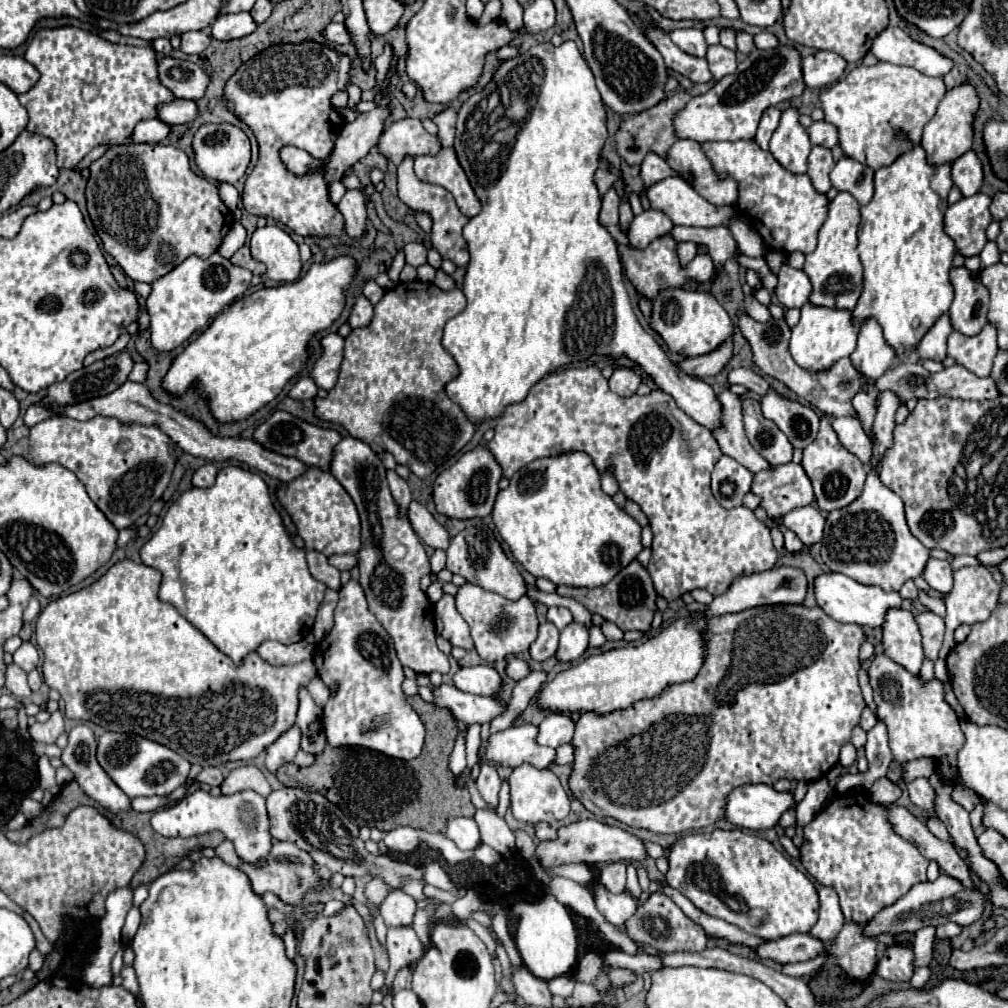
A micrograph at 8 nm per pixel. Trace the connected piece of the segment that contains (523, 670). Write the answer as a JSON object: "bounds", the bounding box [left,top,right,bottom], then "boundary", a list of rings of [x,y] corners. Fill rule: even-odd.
{"bounds":[506,657,530,679],"boundary":[[[512,657],[510,661],[508,661],[508,667],[506,667],[506,675],[508,677],[512,677],[512,679],[522,679],[522,677],[526,677],[530,671],[528,671],[528,663],[526,661],[522,661],[522,659],[516,659],[516,657]]]}

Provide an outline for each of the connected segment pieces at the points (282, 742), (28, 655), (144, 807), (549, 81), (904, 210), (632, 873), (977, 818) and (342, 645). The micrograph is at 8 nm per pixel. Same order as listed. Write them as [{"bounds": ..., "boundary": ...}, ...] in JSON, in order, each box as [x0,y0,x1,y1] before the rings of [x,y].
[{"bounds":[266,725,300,773],"boundary":[[[294,725],[290,731],[280,735],[268,749],[266,749],[266,767],[270,773],[276,773],[278,767],[292,763],[294,755],[300,749],[300,729]]]},{"bounds":[14,643,40,673],"boundary":[[[22,643],[22,647],[14,653],[14,663],[22,667],[26,673],[32,671],[38,665],[38,661],[40,661],[38,649],[32,643]]]},{"bounds":[130,797,166,811],"boundary":[[[134,797],[130,799],[134,811],[156,811],[158,807],[166,805],[164,797]]]},{"bounds":[442,41,722,431],"boundary":[[[564,41],[558,47],[552,43],[538,43],[536,47],[528,49],[526,53],[518,53],[516,57],[504,61],[496,69],[496,73],[488,81],[488,85],[480,93],[470,95],[468,101],[464,101],[464,105],[458,109],[454,151],[456,151],[456,157],[462,165],[462,169],[468,175],[470,185],[474,187],[474,191],[482,203],[482,211],[480,211],[480,215],[472,217],[470,223],[464,227],[464,239],[468,241],[468,251],[470,251],[470,263],[468,263],[468,271],[464,277],[464,295],[466,295],[468,305],[462,313],[458,313],[456,317],[452,317],[446,323],[442,345],[448,353],[452,353],[452,357],[456,359],[456,363],[460,367],[460,375],[446,385],[446,393],[454,403],[458,403],[464,409],[464,413],[468,415],[470,421],[484,421],[488,417],[500,417],[506,405],[522,401],[526,397],[526,393],[530,391],[530,387],[534,383],[538,383],[550,371],[554,371],[562,365],[570,365],[570,363],[582,363],[592,353],[606,353],[606,355],[614,355],[614,357],[628,355],[630,359],[634,359],[642,367],[642,371],[646,375],[650,375],[662,391],[666,391],[668,395],[674,397],[676,405],[686,415],[690,415],[694,421],[698,421],[706,429],[716,431],[718,427],[722,427],[722,403],[718,401],[714,389],[708,383],[704,383],[702,379],[682,375],[678,371],[678,367],[658,347],[654,337],[648,335],[640,327],[640,323],[630,307],[630,299],[628,299],[628,293],[622,283],[622,264],[620,263],[618,245],[616,245],[614,237],[608,233],[608,229],[598,219],[602,195],[594,183],[594,173],[600,167],[600,153],[602,153],[606,139],[608,139],[606,107],[604,107],[600,91],[596,87],[594,73],[586,65],[586,61],[574,41]]]},{"bounds":[852,143,956,355],"boundary":[[[912,143],[910,151],[904,151],[892,165],[874,173],[874,197],[860,209],[862,221],[858,227],[858,251],[864,265],[864,291],[852,315],[856,325],[860,325],[870,315],[876,317],[884,329],[886,341],[894,347],[896,355],[918,345],[924,333],[942,313],[948,311],[954,299],[954,287],[948,279],[948,273],[956,245],[954,239],[944,231],[944,213],[948,209],[946,199],[952,185],[952,163],[930,165],[924,147],[920,143]]]},{"bounds":[626,865,642,897],"boundary":[[[628,865],[628,883],[626,883],[626,889],[634,893],[634,897],[640,897],[642,889],[638,885],[638,875],[636,875],[636,867],[634,865]]]},{"bounds":[970,797,988,829],"boundary":[[[980,797],[980,801],[976,803],[976,807],[970,811],[970,821],[972,821],[972,827],[974,827],[974,829],[982,827],[982,815],[984,815],[986,803],[988,803],[988,801],[986,801],[984,797]]]},{"bounds":[314,581,426,761],"boundary":[[[348,581],[340,587],[340,599],[334,609],[334,627],[320,643],[314,651],[318,675],[322,671],[322,681],[328,687],[338,687],[324,705],[322,723],[328,745],[334,749],[366,747],[404,761],[416,759],[422,751],[426,729],[402,691],[402,681],[406,677],[394,643],[378,619],[368,611],[358,581]]]}]

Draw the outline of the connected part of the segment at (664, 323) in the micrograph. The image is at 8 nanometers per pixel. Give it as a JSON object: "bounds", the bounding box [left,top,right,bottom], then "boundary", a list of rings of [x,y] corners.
{"bounds":[648,287,736,357],"boundary":[[[682,287],[662,289],[652,299],[652,315],[648,323],[666,341],[668,349],[682,357],[698,357],[698,355],[712,353],[722,343],[732,339],[736,331],[730,315],[712,293],[688,291]]]}

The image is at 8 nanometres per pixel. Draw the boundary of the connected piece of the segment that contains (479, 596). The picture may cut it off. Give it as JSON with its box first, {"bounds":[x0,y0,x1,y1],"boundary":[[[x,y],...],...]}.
{"bounds":[456,583,538,663],"boundary":[[[464,583],[456,595],[456,609],[470,627],[478,655],[488,663],[504,661],[510,655],[528,651],[530,643],[538,637],[536,605],[526,595],[522,595],[516,601],[510,601],[494,591],[486,591],[478,587],[476,583]]]}

